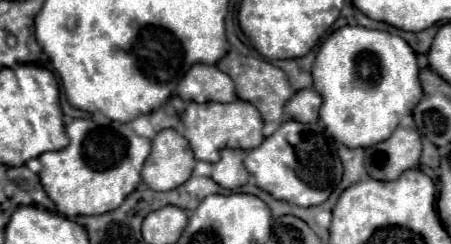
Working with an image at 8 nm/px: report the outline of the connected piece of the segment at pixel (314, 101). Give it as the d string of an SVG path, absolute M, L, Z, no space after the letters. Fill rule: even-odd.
M300 89L296 95L286 103L286 115L300 123L314 123L320 111L320 95L312 89Z

